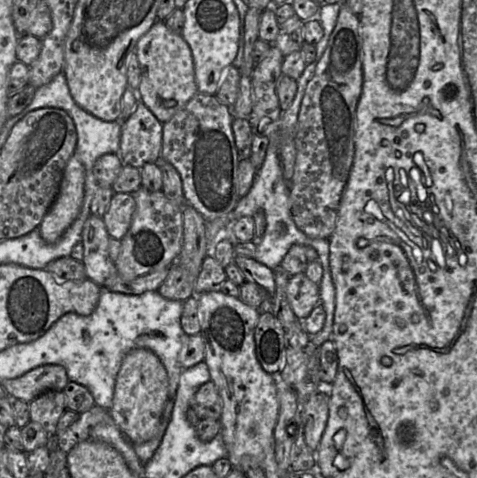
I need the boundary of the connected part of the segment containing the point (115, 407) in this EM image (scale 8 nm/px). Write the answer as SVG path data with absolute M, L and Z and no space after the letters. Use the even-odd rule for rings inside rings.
M137 348L126 354L116 377L109 412L117 427L132 444L146 442L157 435L168 392L167 371L154 352Z

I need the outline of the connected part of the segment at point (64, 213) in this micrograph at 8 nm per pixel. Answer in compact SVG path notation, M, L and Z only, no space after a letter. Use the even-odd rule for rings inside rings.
M73 154L64 169L59 193L39 226L46 243L57 243L78 217L84 199L84 185L85 168Z

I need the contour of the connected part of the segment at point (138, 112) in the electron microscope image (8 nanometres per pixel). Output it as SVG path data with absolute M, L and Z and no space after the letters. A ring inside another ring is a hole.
M143 102L137 103L132 115L122 121L120 154L124 164L141 169L147 163L157 163L161 158L163 123L160 122Z

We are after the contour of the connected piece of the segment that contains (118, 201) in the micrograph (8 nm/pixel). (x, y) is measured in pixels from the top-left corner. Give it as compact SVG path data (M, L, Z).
M114 193L110 205L103 217L111 238L121 240L130 228L136 208L134 197L128 193Z

